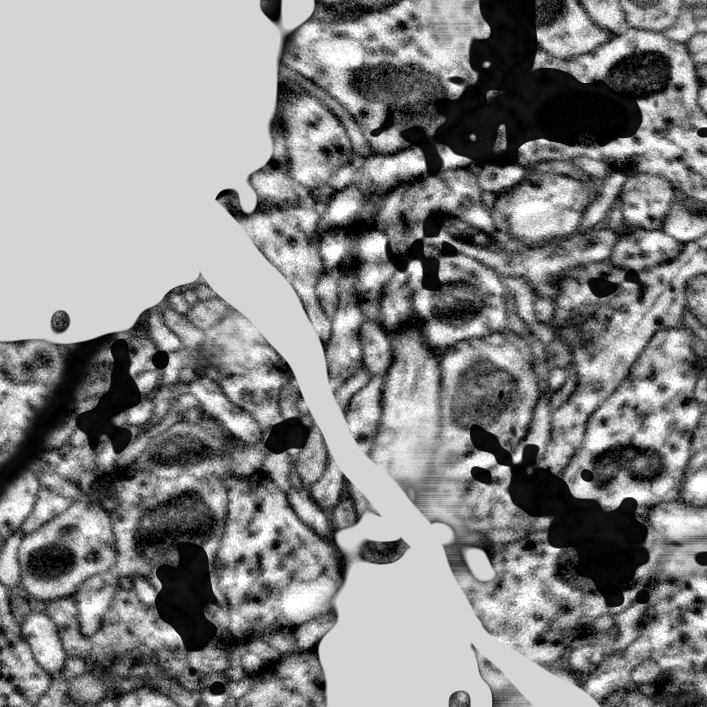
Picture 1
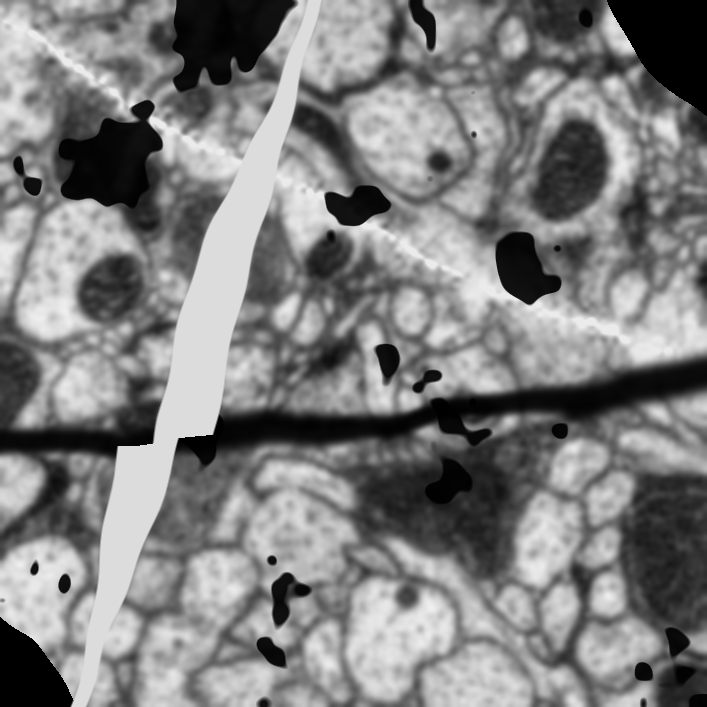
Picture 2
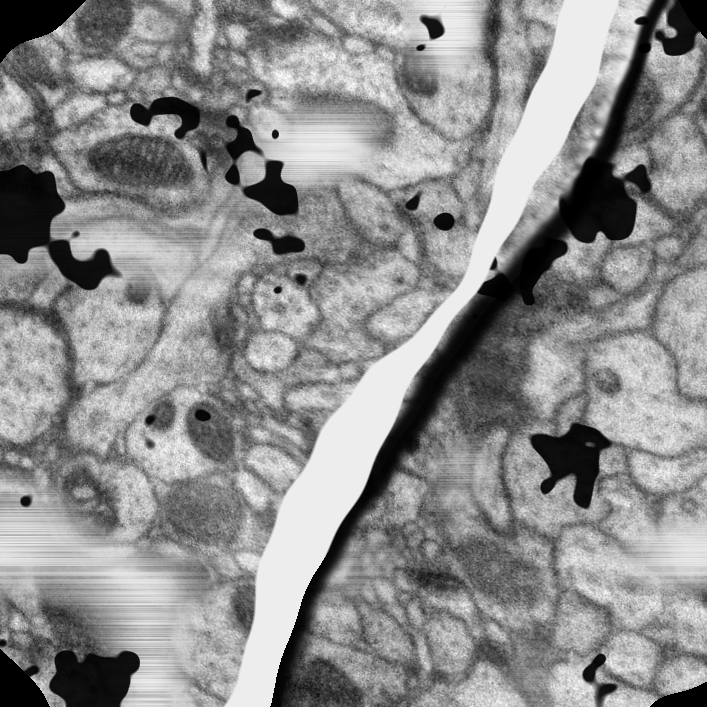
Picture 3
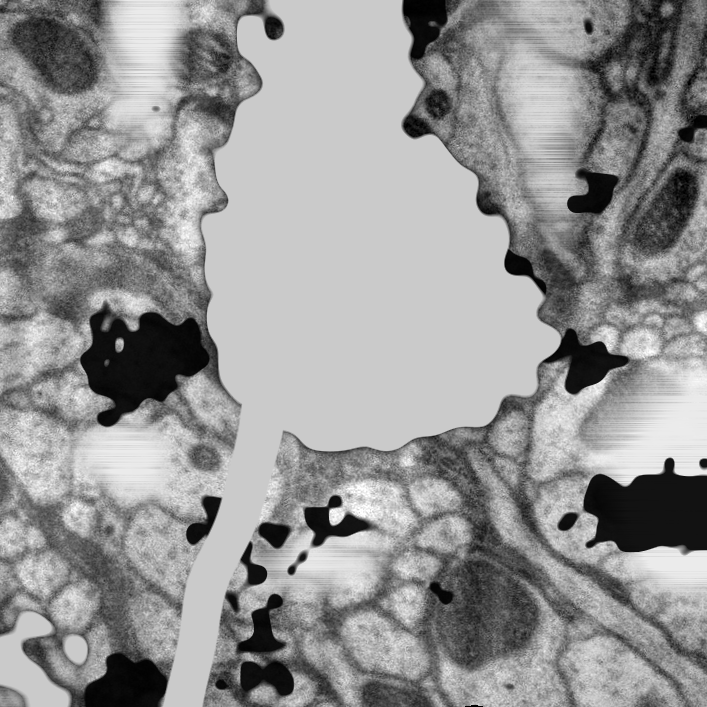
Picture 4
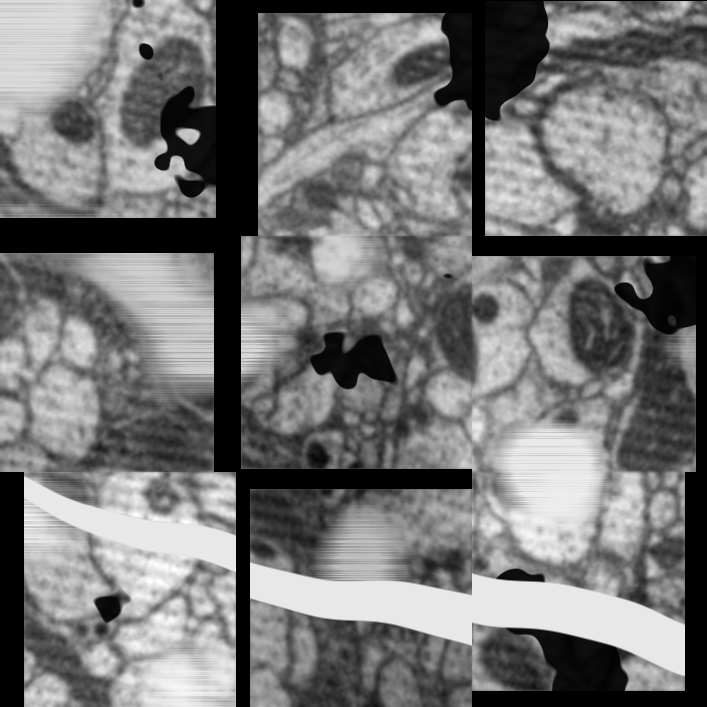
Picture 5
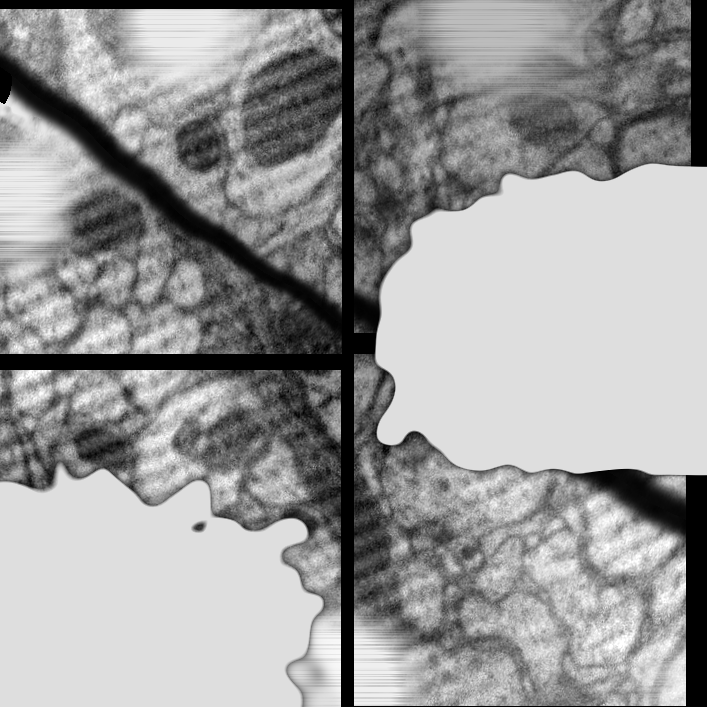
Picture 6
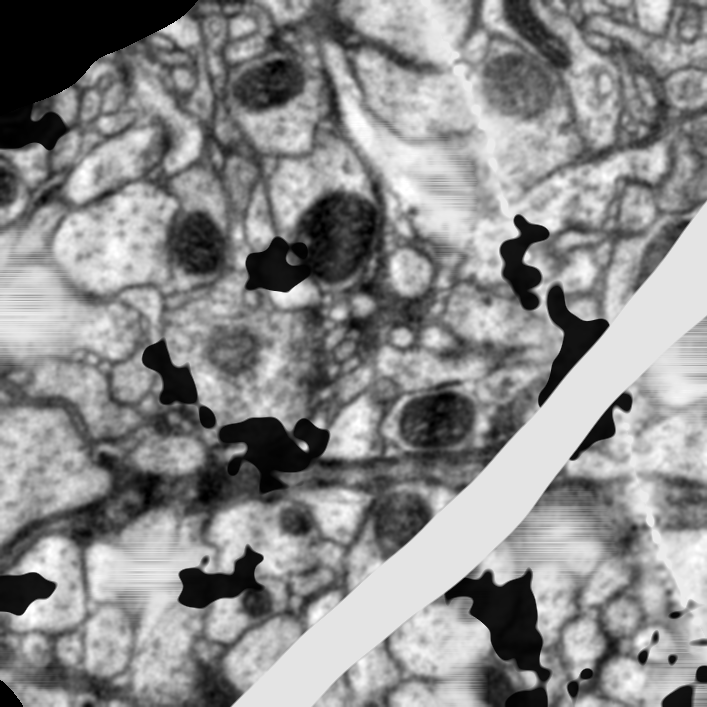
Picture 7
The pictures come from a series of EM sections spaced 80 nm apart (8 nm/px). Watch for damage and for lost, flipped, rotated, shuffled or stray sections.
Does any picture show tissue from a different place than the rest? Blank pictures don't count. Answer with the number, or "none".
1

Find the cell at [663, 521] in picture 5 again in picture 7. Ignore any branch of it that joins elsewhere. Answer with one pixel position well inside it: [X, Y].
[65, 151]

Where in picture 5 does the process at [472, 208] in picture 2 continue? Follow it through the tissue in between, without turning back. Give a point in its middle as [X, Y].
[424, 162]

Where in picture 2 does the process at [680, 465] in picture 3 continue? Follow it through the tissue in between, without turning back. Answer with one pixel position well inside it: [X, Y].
[320, 650]

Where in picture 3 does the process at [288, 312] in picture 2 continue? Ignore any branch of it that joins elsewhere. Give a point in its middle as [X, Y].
[249, 485]

